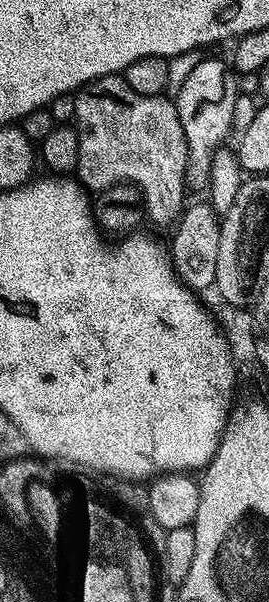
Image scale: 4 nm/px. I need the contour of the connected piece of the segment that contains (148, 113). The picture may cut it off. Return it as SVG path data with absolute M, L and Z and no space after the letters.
M122 74L94 79L86 87L79 88L74 99L73 126L79 138L74 174L78 182L91 193L104 191L118 183L131 183L143 194L146 218L150 222L152 219L159 227L169 226L170 228L183 214L185 204L188 202L187 195L189 195L186 181L186 137L176 104L163 95L141 97L141 93L129 89Z

